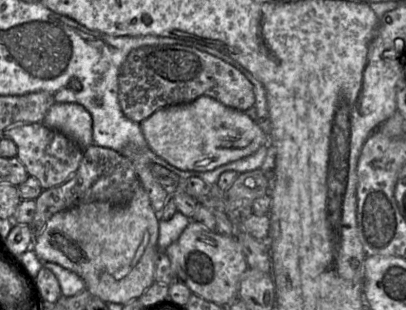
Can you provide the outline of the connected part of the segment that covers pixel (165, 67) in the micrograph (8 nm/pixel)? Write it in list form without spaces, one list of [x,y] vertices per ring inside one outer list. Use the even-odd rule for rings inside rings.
[[[166,44],[130,50],[118,76],[118,98],[124,115],[139,124],[159,109],[208,96],[239,111],[255,105],[251,82],[236,67],[194,47]]]

